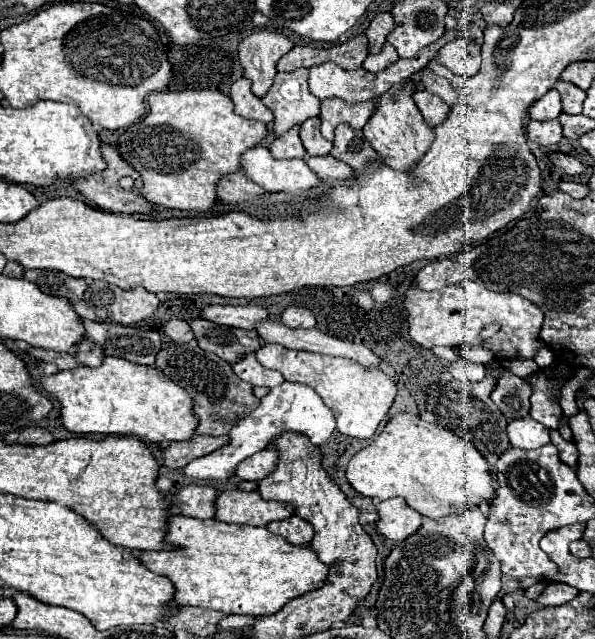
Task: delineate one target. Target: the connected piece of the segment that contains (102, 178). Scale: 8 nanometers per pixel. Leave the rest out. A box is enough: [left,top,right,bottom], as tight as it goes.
[72,145,160,215]

